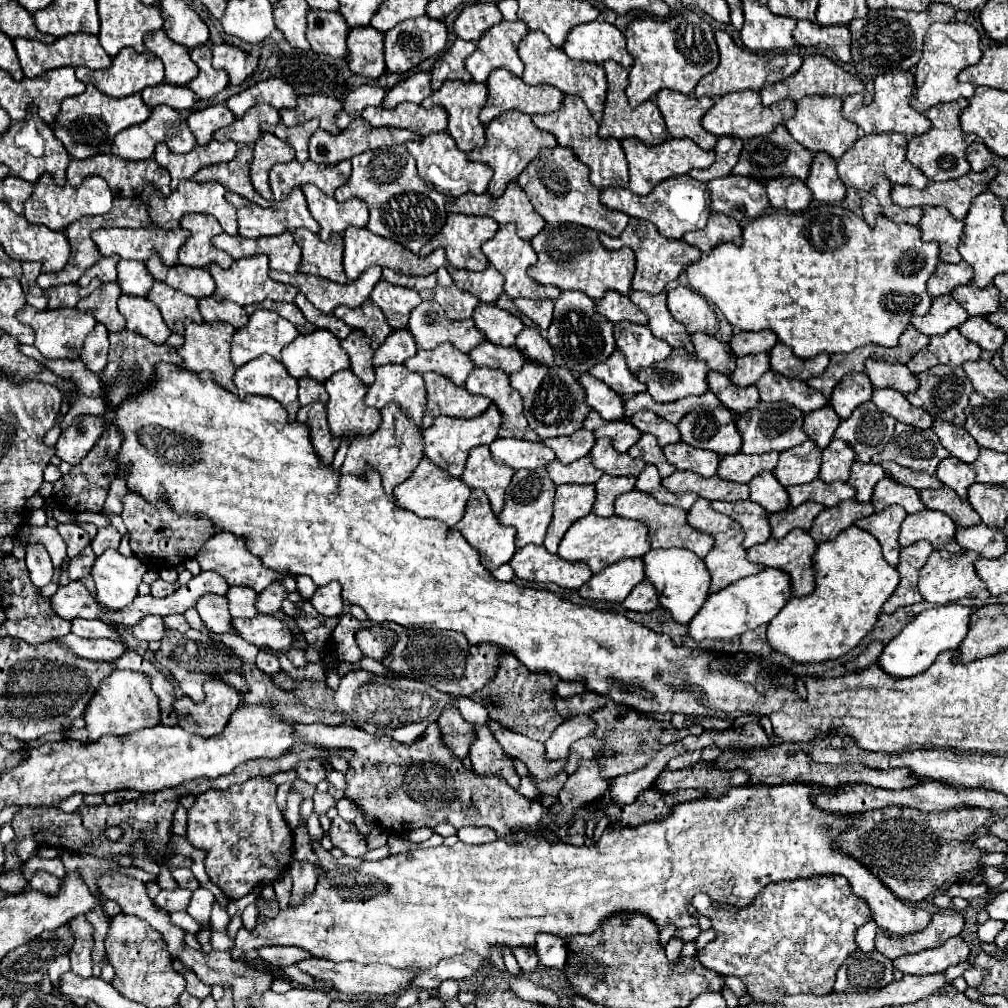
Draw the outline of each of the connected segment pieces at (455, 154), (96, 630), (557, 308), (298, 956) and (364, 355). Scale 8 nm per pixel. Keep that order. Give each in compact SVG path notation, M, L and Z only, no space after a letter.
M438 132L438 134L428 134L422 138L422 142L410 142L406 144L408 152L416 158L418 164L418 176L432 184L438 192L442 192L444 196L450 198L458 198L466 192L474 192L474 194L484 194L486 186L492 178L492 168L486 164L474 164L468 162L466 152L462 152L456 142L452 140L452 136L448 132Z
M72 620L72 632L80 638L108 638L108 640L120 640L118 632L110 628L108 624L100 620Z
M560 292L554 304L554 320L546 330L546 340L554 348L558 356L566 362L568 370L574 376L586 374L594 364L606 360L610 352L614 352L614 338L612 338L612 322L606 320L596 312L596 304L584 292Z
M272 946L272 948L260 948L258 956L262 960L266 960L268 964L274 966L288 966L288 964L296 964L300 960L308 960L312 958L306 950L294 948L294 946Z
M354 330L340 344L350 358L352 372L364 382L364 386L370 386L374 382L374 366L372 366L374 350L370 346L370 338L366 334L362 334L360 330Z

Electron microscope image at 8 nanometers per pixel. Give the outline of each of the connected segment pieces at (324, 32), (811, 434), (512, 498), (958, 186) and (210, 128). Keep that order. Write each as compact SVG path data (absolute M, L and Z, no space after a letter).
M312 10L308 14L306 38L314 52L328 54L334 58L346 58L348 56L348 46L346 46L348 32L350 32L350 26L346 24L340 12Z
M826 404L818 412L806 414L802 428L808 434L808 438L812 438L818 444L818 448L824 450L832 442L832 436L838 424L840 424L838 414L834 412L834 408L830 408L830 404Z
M538 468L534 472L522 470L512 476L510 486L506 488L506 504L504 510L498 514L498 522L502 526L516 528L516 548L524 548L526 544L542 544L548 524L552 522L552 502L554 502L554 490L546 468Z
M986 168L984 172L968 172L966 176L956 178L952 182L928 184L928 188L924 190L918 190L914 186L894 186L892 200L902 208L942 206L956 220L964 220L972 204L972 198L986 192L994 176L996 168Z
M208 106L204 110L196 110L188 116L188 126L200 146L206 146L218 128L230 126L234 122L234 114L226 106Z

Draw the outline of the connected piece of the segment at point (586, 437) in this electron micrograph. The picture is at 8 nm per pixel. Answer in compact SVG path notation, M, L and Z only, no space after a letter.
M584 428L582 432L574 432L574 436L560 436L554 440L546 440L544 444L554 450L556 458L562 464L570 464L578 458L584 458L594 446L594 442L596 442L594 436Z

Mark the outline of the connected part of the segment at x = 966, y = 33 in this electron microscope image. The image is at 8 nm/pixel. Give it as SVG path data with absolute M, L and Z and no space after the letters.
M946 22L946 24L932 24L924 36L924 54L916 66L916 92L910 100L910 106L924 114L928 108L942 104L942 102L954 102L958 98L972 98L974 86L958 82L958 72L966 66L972 66L980 60L980 36L978 32L964 22Z

